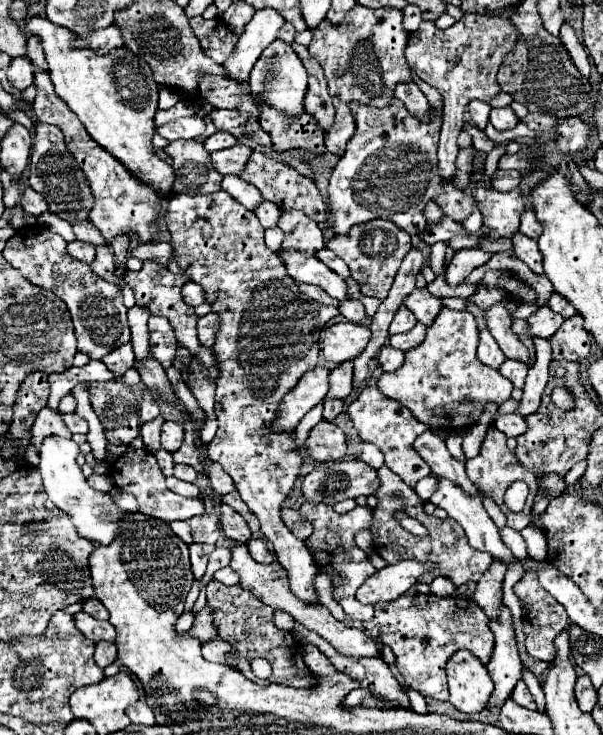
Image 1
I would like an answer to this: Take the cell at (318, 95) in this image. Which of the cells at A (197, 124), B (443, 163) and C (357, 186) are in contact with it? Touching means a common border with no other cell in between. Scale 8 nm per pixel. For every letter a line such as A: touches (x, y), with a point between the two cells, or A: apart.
A: apart
B: apart
C: apart

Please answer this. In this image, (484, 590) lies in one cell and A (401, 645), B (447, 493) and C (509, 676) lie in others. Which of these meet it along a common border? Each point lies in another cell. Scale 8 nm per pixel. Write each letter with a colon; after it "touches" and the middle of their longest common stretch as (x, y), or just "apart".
A: touches (480, 608)
B: touches (501, 561)
C: touches (499, 614)

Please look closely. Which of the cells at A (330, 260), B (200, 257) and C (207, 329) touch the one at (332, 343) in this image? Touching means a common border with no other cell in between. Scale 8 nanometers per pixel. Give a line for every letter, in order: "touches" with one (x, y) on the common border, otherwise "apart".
A: apart
B: touches (320, 339)
C: apart

